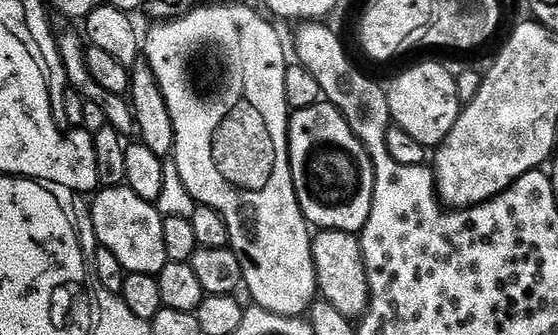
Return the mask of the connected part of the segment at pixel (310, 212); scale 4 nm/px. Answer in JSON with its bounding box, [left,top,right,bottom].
[287,102,375,233]

